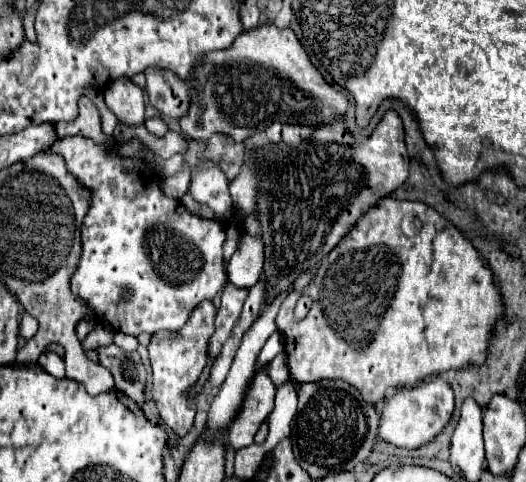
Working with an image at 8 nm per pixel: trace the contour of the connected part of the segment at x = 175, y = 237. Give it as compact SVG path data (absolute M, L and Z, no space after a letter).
M71 136L71 138L59 138L57 144L53 144L51 152L57 152L63 156L65 160L65 166L69 168L69 172L91 192L91 204L89 204L89 212L83 220L83 226L81 226L81 258L79 258L79 264L77 264L77 270L75 274L71 276L71 290L73 294L77 294L81 300L85 300L85 304L95 312L95 318L99 322L107 322L113 330L117 332L125 332L125 334L131 334L131 336L137 336L141 332L147 332L147 334L155 334L159 330L169 330L169 332L177 332L185 322L187 318L191 316L191 312L195 310L195 306L203 300L211 300L217 292L221 292L221 288L225 286L227 282L227 274L225 274L225 260L223 260L223 244L225 244L225 226L221 222L215 222L215 220L205 220L205 218L199 218L199 216L193 216L185 210L185 206L171 198L171 196L165 196L161 192L161 176L159 172L153 168L153 164L145 162L143 160L143 154L133 154L133 156L121 156L119 154L119 146L113 144L113 146L105 146L105 144L95 144L93 140L85 138L85 136Z

